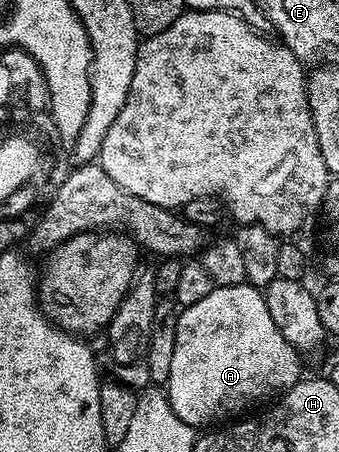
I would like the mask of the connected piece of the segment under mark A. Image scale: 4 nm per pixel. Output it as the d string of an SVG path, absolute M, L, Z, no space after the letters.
M247 282L238 286L213 287L212 292L202 298L202 302L187 305L177 315L174 358L170 362L166 385L168 401L174 414L178 414L182 422L189 424L193 430L200 430L220 422L215 420L220 420L223 416L235 417L240 414L235 412L240 412L275 392L287 393L288 389L302 379L300 360L301 353L290 342L286 342L286 338L282 338L282 330L274 326L274 318L270 318L270 310L266 310L261 289Z

